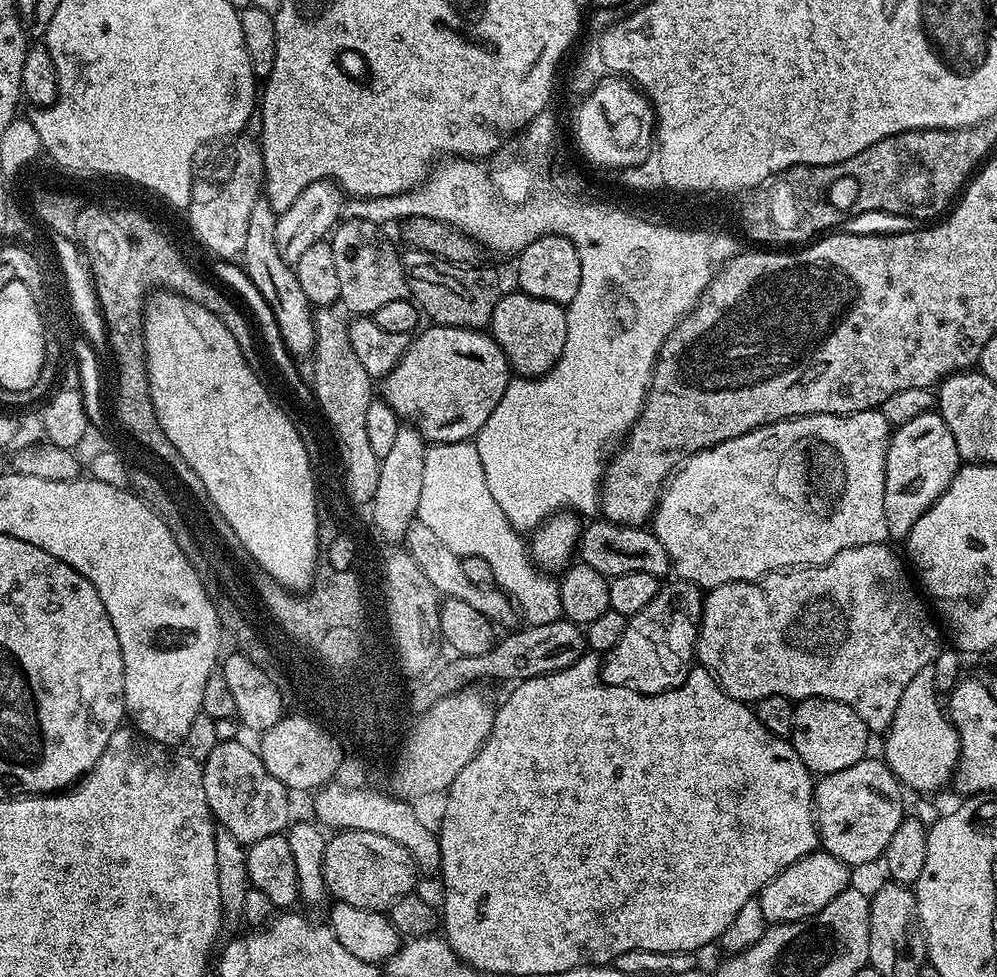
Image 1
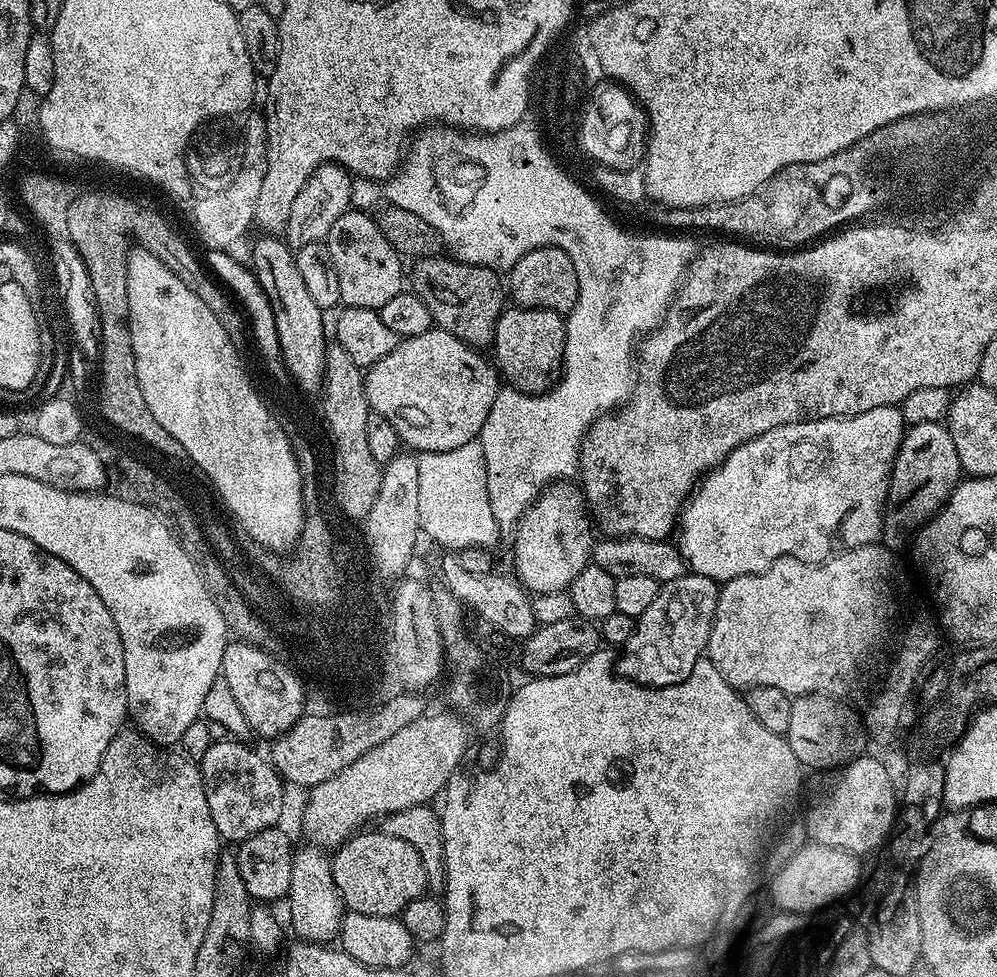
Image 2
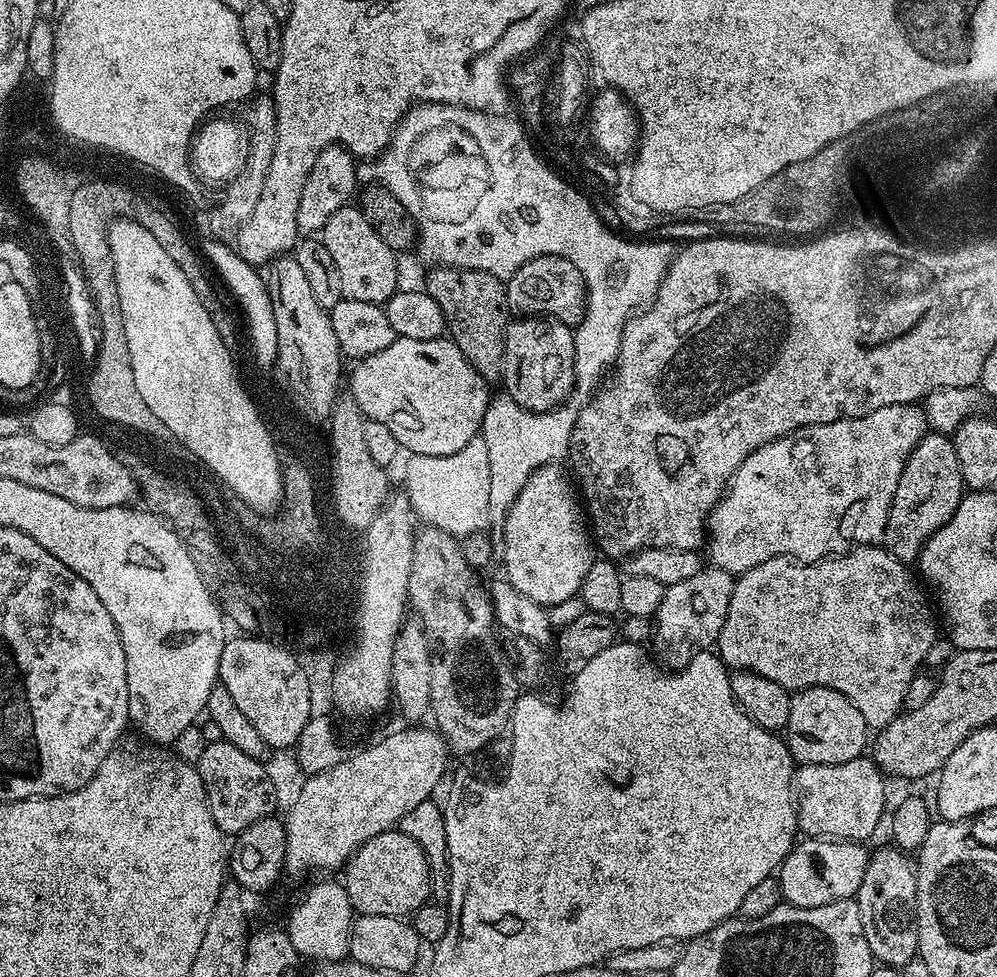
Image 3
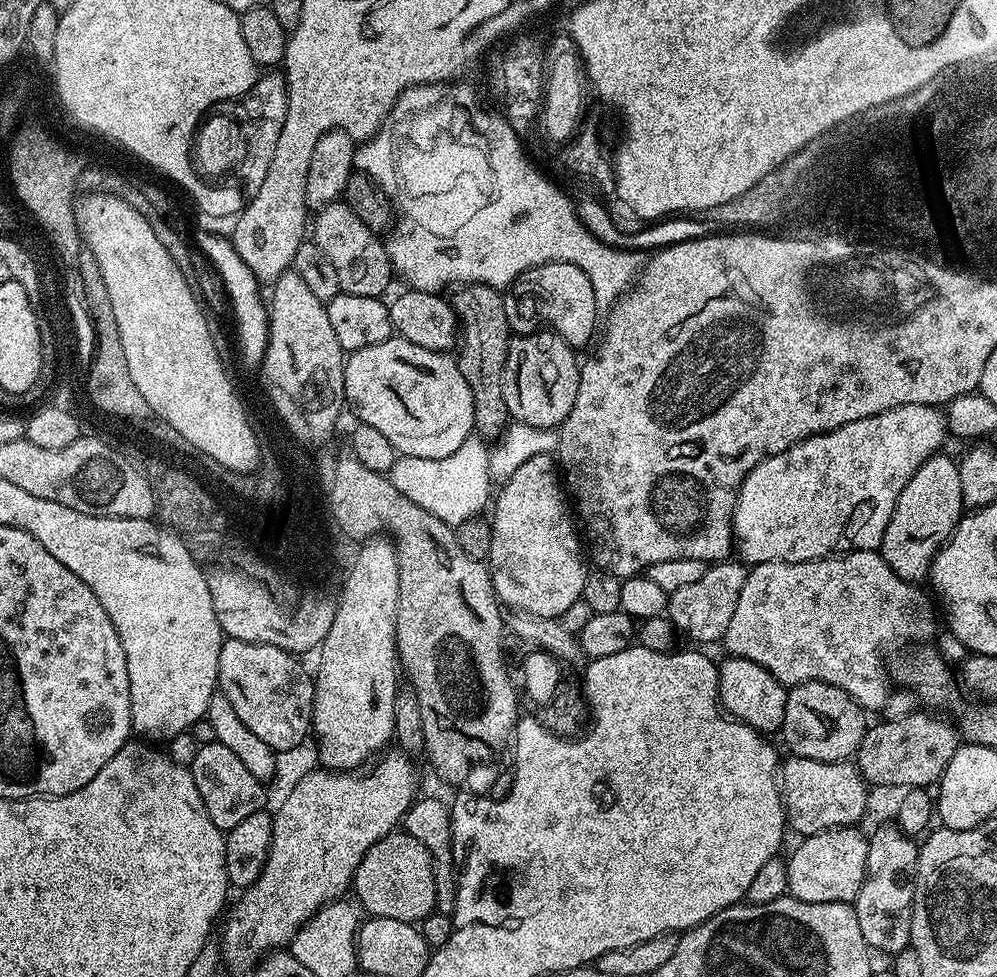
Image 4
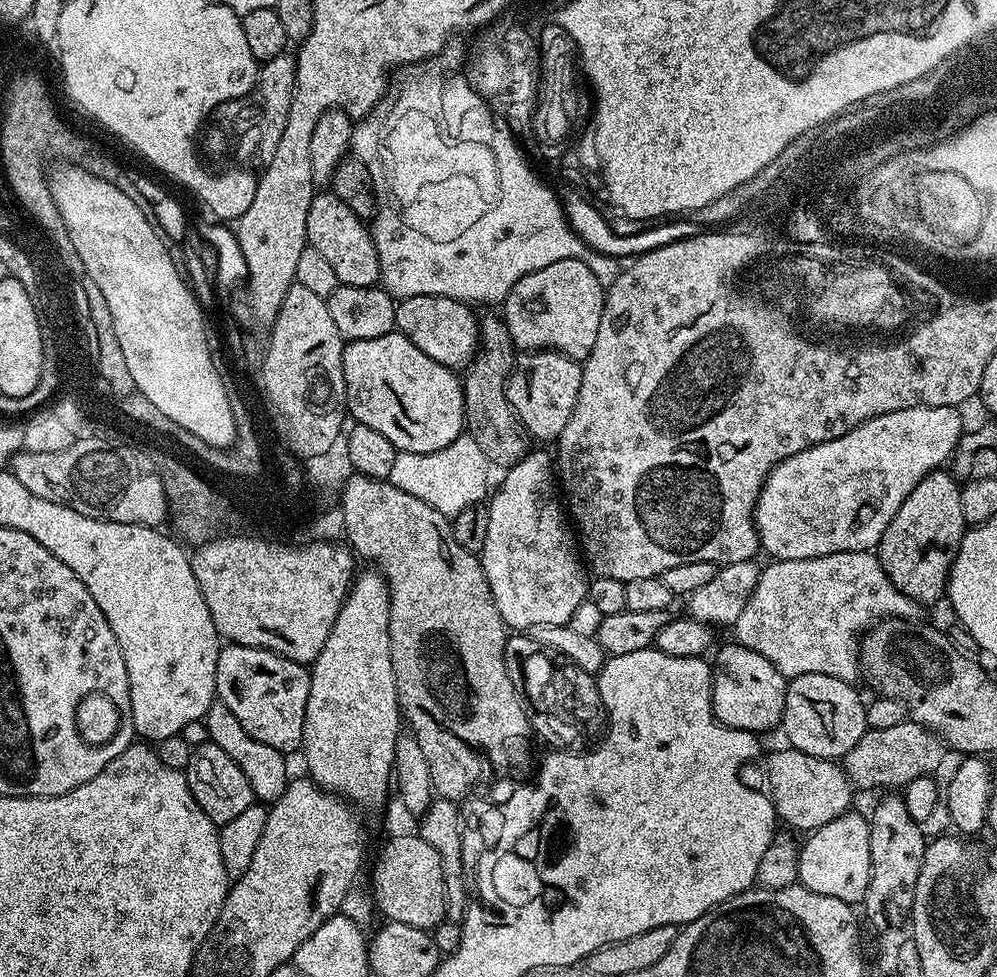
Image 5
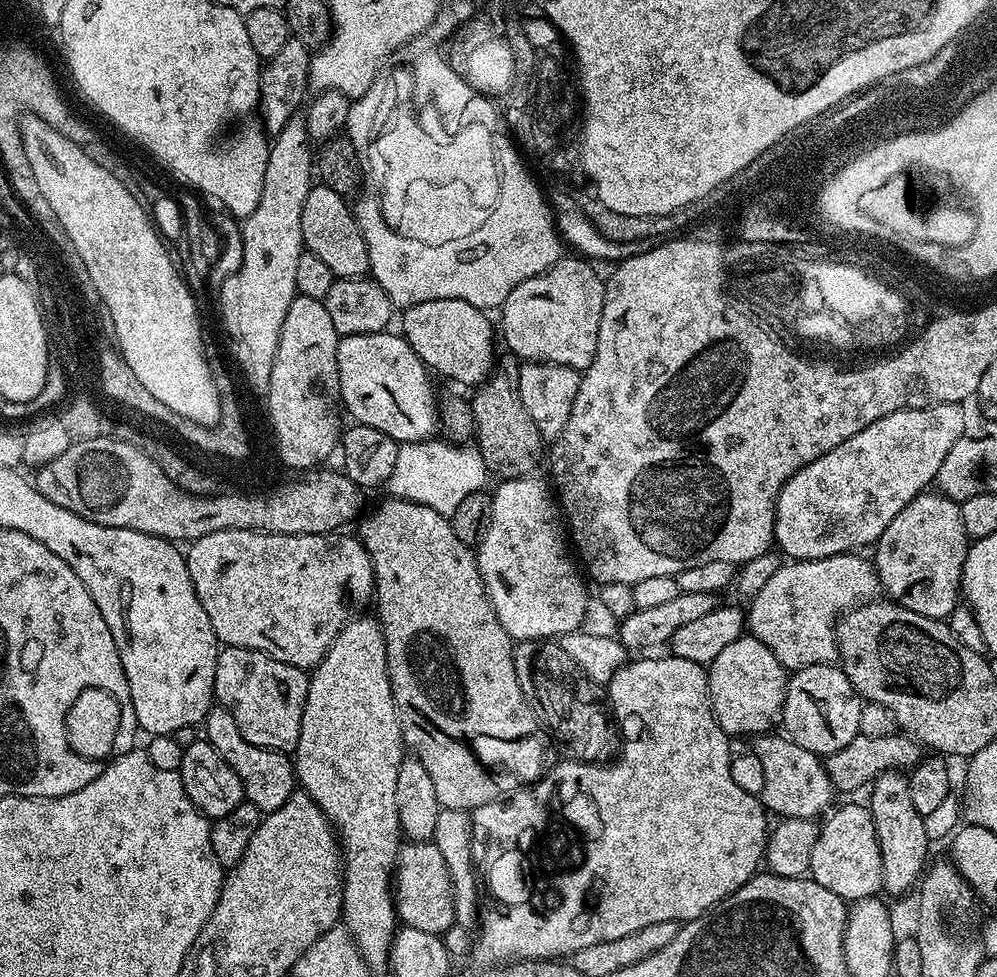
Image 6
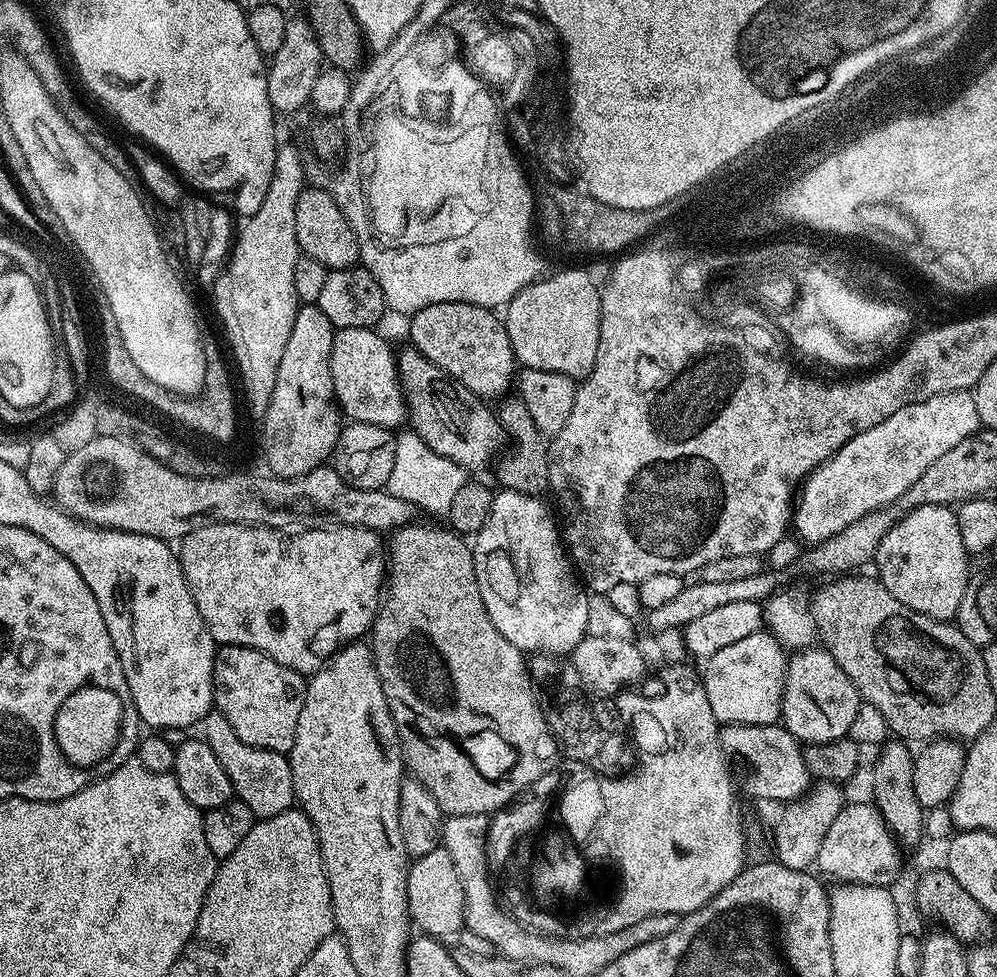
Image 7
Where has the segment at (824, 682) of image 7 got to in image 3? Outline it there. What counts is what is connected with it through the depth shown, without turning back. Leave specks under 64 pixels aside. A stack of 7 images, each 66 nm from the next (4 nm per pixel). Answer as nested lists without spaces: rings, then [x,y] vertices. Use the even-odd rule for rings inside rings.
[[[802,688],[790,702],[786,743],[797,765],[841,764],[865,755],[870,744],[870,729],[862,714],[858,714],[858,706],[842,694],[829,688]]]

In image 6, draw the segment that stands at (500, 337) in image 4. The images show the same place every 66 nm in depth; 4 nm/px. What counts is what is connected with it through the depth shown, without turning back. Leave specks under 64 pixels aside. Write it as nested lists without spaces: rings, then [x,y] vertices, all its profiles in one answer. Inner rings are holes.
[[[509,352],[501,353],[493,365],[491,375],[473,391],[475,394],[469,401],[477,452],[486,462],[489,473],[499,479],[513,480],[533,475],[543,450],[544,453],[546,450],[545,439],[526,412],[521,395],[518,394],[520,365],[519,357]]]

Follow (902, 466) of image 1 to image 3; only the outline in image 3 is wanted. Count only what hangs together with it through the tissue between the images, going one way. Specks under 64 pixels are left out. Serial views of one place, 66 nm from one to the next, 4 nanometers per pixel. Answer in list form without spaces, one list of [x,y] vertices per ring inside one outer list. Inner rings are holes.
[[[929,431],[918,446],[914,446],[904,464],[902,476],[898,478],[898,490],[894,490],[894,498],[890,502],[883,547],[899,560],[919,561],[924,543],[950,520],[965,494],[962,470],[951,439],[947,435]]]

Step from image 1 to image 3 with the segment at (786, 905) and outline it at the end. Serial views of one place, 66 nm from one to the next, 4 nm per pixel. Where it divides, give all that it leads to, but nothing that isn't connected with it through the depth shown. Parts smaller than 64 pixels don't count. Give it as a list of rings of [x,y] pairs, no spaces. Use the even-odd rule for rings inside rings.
[[[801,839],[778,869],[783,903],[808,908],[855,897],[858,886],[862,886],[862,874],[866,874],[870,855],[869,849],[864,847],[863,843],[851,840]]]

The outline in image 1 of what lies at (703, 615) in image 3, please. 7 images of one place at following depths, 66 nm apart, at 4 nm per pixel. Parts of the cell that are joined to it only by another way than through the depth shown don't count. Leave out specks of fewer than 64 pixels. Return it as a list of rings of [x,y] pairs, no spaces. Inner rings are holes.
[[[687,582],[665,583],[653,600],[642,606],[638,614],[627,617],[622,638],[618,646],[603,657],[600,679],[610,686],[629,688],[644,696],[653,696],[671,688],[680,688],[686,682],[688,673],[694,664],[696,650],[696,630],[702,607],[702,592],[694,584]]]

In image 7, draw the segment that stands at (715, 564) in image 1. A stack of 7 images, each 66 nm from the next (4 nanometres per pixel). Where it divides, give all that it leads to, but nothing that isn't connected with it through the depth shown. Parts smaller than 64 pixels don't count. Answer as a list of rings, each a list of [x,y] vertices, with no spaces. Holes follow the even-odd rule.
[[[967,391],[943,392],[940,396],[911,404],[898,410],[898,414],[890,414],[886,422],[878,422],[878,426],[870,426],[870,430],[859,432],[825,464],[819,464],[808,479],[803,481],[802,491],[794,504],[795,535],[805,545],[811,546],[826,542],[826,538],[834,538],[834,534],[842,534],[842,530],[846,530],[846,526],[850,526],[858,518],[877,512],[906,494],[906,490],[910,490],[910,486],[914,486],[914,482],[918,482],[918,478],[926,474],[926,470],[936,459],[942,458],[942,454],[949,450],[954,450],[954,446],[958,446],[958,442],[968,436],[977,435],[980,427],[975,395]]]

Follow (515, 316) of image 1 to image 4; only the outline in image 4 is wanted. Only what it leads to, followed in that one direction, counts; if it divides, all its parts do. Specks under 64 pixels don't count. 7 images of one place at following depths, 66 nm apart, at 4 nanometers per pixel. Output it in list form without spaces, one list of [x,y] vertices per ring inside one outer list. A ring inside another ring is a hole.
[[[541,330],[517,335],[509,342],[509,356],[506,358],[504,394],[506,410],[515,423],[535,428],[559,429],[564,419],[574,410],[574,398],[578,398],[581,361],[576,360],[577,349],[569,346],[557,332]]]

